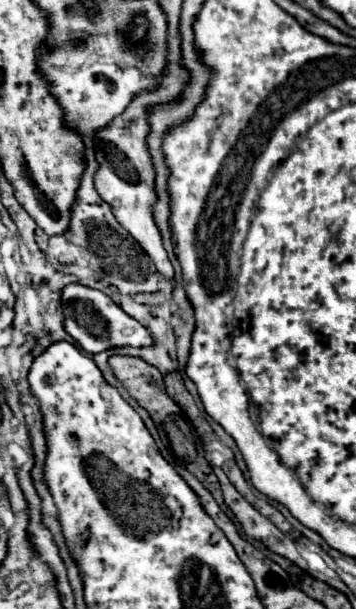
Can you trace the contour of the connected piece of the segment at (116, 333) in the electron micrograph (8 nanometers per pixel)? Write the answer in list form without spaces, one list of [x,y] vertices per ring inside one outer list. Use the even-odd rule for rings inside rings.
[[[69,283],[61,291],[61,307],[63,307],[63,329],[87,353],[101,353],[105,349],[125,347],[125,345],[147,347],[153,343],[147,329],[139,321],[123,313],[123,309],[115,305],[113,299],[99,289],[83,287],[79,283]]]

